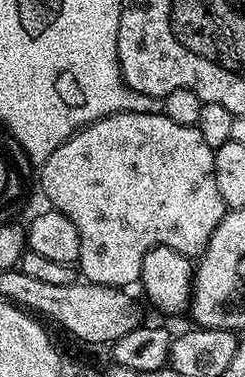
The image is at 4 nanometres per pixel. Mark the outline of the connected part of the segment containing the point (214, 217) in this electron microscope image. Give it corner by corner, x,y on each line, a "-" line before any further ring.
157,110
148,113
121,111
119,115
109,115
88,124
81,131
76,131
72,138
63,141
56,149
56,153
52,153
40,164
40,171
42,171
42,191
46,194
47,201
50,202
47,204
53,210
64,213
64,217
68,217
72,225
76,225
76,233
80,233
80,257
77,266
80,268
81,278
87,283
99,283
105,287
130,289
133,283
135,286
140,280
140,261
144,259
144,253
148,253
148,249
153,247
168,245
179,251
181,255
201,256
216,225
220,225
220,221
228,210
220,197
220,191
216,189
214,148
208,145
208,141
204,141
204,137
200,137
197,126
176,125
176,121
172,121
167,115

